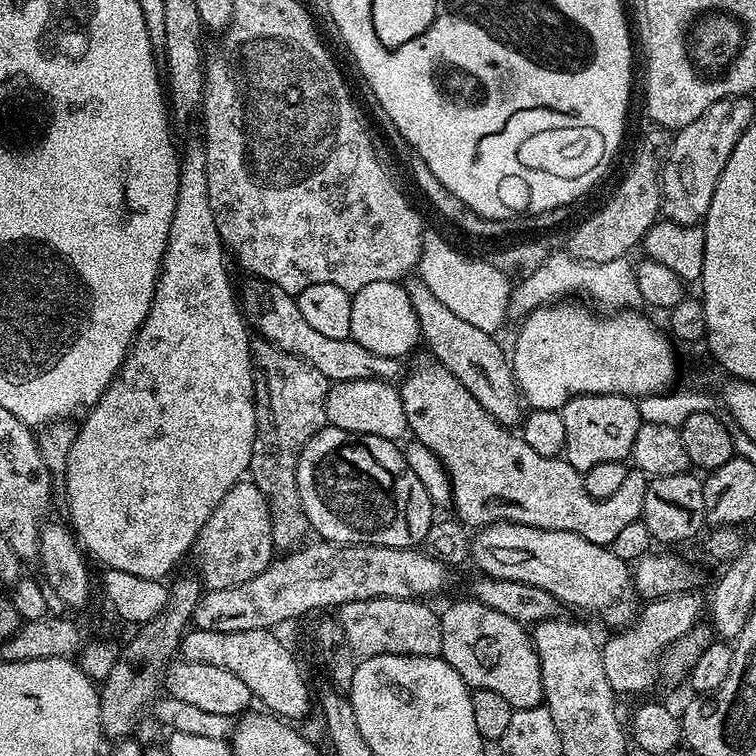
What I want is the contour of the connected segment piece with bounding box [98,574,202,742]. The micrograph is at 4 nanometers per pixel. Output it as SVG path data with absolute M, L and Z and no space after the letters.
M196 574L179 576L171 581L173 584L167 585L166 606L153 620L139 625L133 631L136 633L133 634L132 641L116 653L114 670L110 670L108 677L99 685L100 731L107 739L109 736L109 741L119 742L135 733L132 731L135 730L140 715L146 712L154 697L161 691L168 665L179 653L180 641L192 623L194 606L198 606L202 595L200 577Z

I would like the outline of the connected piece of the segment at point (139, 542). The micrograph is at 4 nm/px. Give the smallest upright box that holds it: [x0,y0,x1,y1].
[66,142,258,581]

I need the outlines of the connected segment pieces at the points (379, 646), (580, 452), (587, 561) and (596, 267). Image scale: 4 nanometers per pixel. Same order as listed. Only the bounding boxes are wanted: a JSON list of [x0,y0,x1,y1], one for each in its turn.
[[338,598,442,657],[562,394,642,474],[471,522,638,630],[508,250,641,318]]

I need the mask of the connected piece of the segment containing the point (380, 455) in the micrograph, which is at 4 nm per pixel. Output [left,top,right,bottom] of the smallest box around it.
[296,426,434,548]

